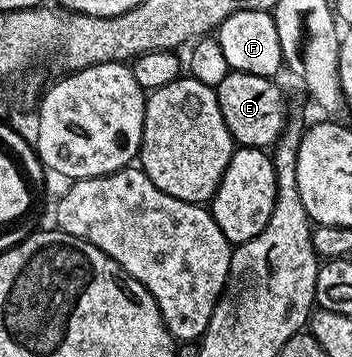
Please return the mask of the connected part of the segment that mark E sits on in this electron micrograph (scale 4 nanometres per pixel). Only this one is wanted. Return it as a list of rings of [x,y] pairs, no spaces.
[[[230,71],[221,79],[219,85],[214,86],[225,127],[229,127],[236,146],[266,150],[278,141],[279,134],[288,123],[289,114],[287,97],[277,82],[278,80],[270,77]]]

